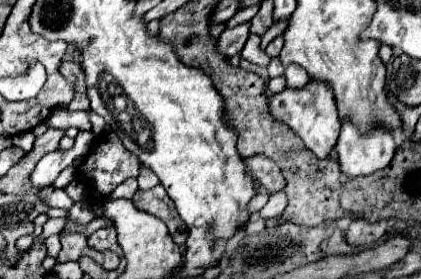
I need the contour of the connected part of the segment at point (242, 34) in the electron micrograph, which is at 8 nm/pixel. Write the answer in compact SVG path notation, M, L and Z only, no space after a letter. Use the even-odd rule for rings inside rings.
M250 22L238 24L234 28L226 28L218 38L218 50L224 56L240 54L240 50L244 48L244 44L248 40L248 34L250 34Z

